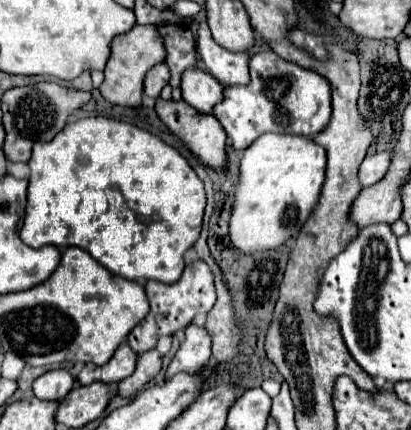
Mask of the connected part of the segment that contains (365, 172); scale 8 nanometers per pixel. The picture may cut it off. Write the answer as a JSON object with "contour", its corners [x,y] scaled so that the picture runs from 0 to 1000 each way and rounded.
{"contour":[[[912,356],[903,365],[888,365],[888,374],[873,388],[878,435],[898,435],[898,430],[912,430],[917,421],[927,421],[932,407],[942,402],[946,384],[951,384],[946,356]]]}

